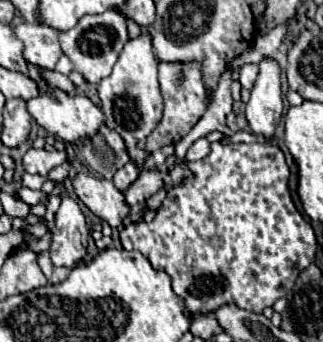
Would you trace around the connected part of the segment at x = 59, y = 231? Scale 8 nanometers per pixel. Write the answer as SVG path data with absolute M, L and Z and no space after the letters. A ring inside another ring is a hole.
M65 196L55 216L53 242L49 248L53 266L73 268L87 252L87 238L89 228L85 216L79 210L79 204L73 198Z

